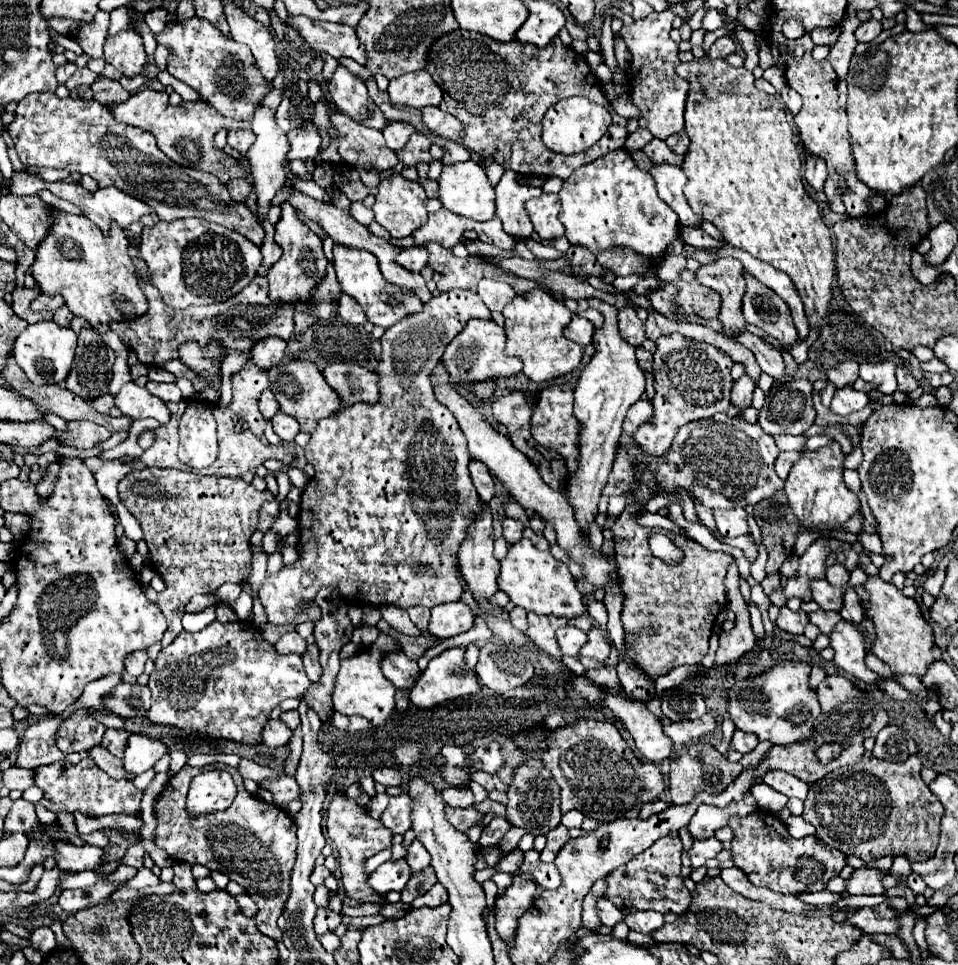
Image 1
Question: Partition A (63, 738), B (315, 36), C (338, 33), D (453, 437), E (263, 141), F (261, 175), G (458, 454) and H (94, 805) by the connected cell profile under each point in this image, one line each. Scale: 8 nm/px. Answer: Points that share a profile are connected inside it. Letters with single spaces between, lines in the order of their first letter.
A
B C
D G
E F
H

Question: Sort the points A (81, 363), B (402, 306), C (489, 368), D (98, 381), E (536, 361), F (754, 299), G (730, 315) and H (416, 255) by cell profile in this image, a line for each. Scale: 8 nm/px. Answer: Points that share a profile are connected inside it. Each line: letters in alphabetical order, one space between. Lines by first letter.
A D
B
C
E
F
G
H

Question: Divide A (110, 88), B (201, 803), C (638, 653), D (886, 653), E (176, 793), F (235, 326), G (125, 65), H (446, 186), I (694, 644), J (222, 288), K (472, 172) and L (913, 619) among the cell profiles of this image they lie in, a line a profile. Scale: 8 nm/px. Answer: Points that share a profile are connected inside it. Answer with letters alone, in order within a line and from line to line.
A
B
C I
D L
E
F
G
H K
J

